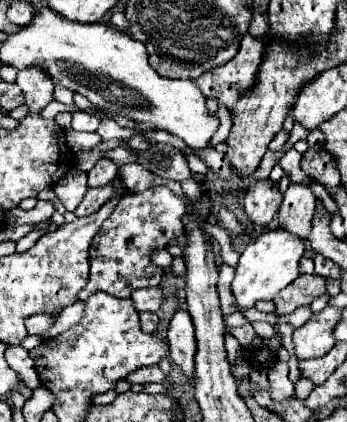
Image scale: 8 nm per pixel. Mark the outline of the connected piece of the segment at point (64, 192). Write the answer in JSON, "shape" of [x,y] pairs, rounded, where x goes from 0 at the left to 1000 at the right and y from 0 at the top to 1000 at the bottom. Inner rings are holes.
{"shape":[[[210,398],[199,417],[164,431],[159,441],[159,460],[182,479],[193,502],[210,502],[228,488],[245,455],[251,455],[251,412],[233,408],[228,398]]]}

